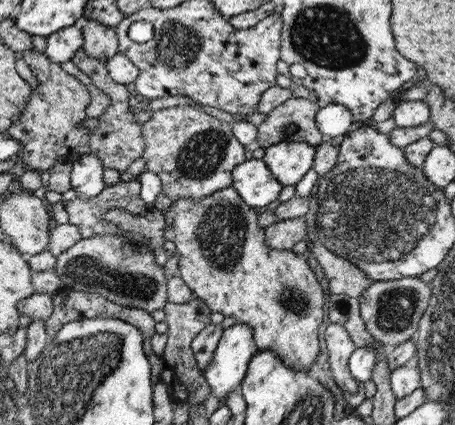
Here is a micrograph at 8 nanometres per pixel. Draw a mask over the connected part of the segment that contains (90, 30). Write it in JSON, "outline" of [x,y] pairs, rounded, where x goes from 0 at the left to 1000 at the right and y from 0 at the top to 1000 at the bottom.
{"outline":[[[187,49],[176,68],[180,111],[191,134],[235,146],[257,127],[259,101],[251,68],[213,49]]]}

